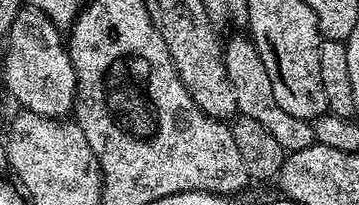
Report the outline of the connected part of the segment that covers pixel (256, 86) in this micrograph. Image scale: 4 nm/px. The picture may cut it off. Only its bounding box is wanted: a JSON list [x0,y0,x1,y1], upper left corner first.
[223,38,316,152]

